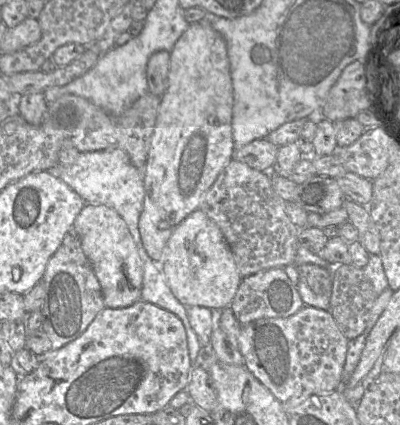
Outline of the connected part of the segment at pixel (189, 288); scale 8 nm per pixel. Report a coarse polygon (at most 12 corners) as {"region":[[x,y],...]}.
{"region":[[200,209],[159,266],[184,306],[227,308],[243,279]]}

